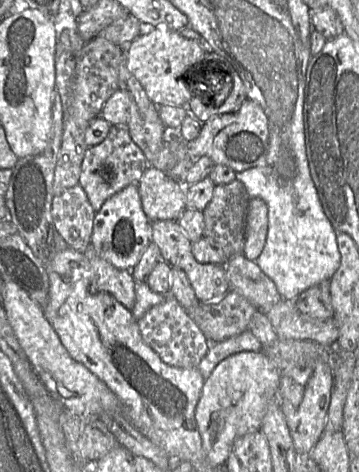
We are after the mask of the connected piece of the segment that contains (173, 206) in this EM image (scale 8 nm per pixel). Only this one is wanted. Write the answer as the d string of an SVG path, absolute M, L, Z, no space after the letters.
M148 164L137 183L143 210L151 222L177 221L186 209L183 183Z

